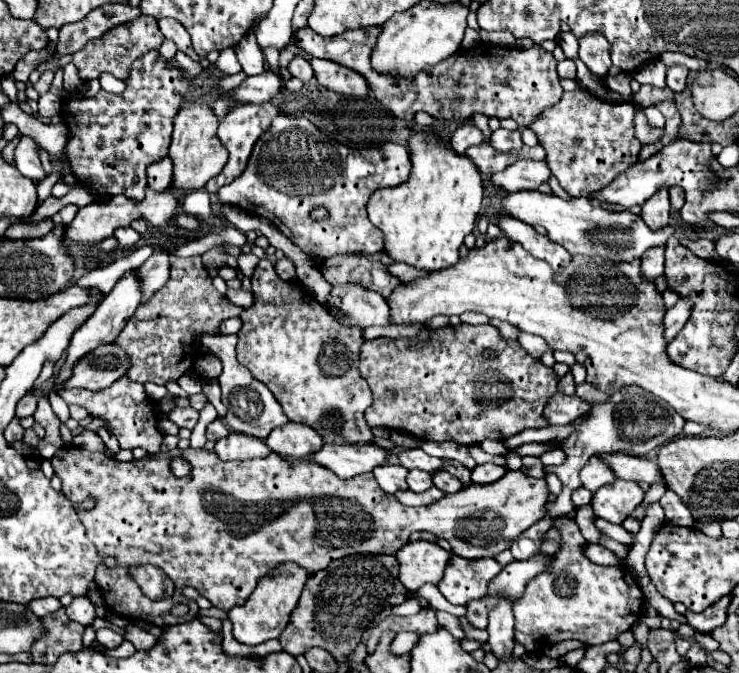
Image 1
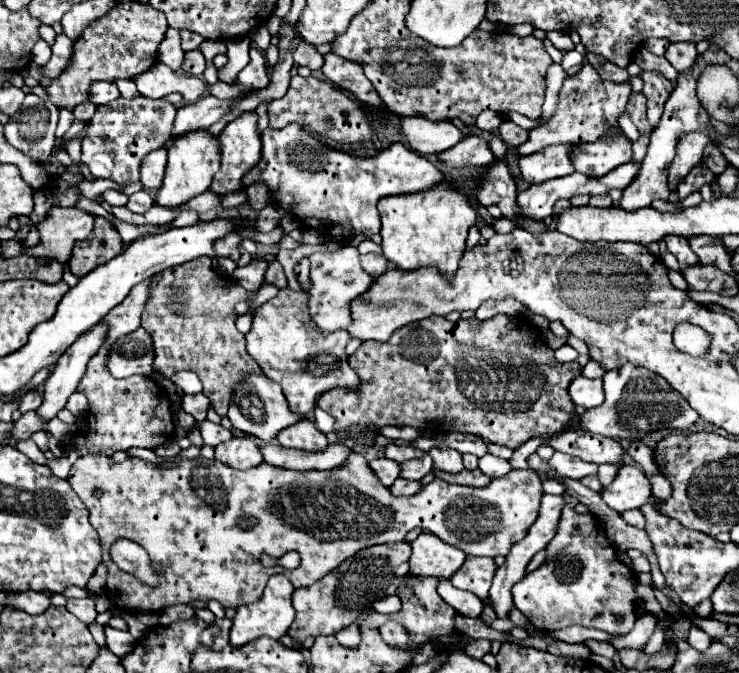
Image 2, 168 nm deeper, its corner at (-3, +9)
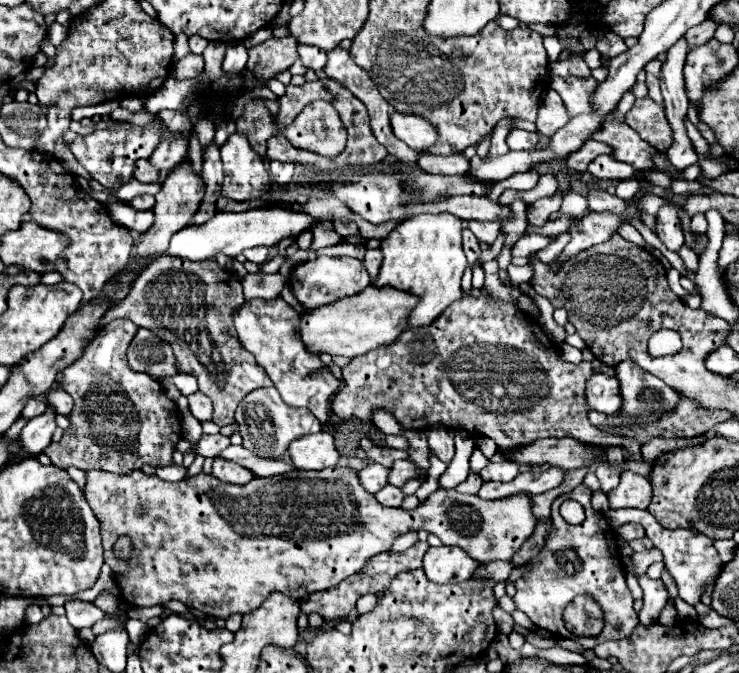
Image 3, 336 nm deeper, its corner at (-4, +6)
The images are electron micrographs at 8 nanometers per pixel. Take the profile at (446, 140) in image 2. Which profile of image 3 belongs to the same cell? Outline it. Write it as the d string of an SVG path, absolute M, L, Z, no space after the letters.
M392 112L390 114L390 126L396 138L406 142L412 150L422 152L424 148L432 146L436 142L436 130L428 124L428 120L412 114Z

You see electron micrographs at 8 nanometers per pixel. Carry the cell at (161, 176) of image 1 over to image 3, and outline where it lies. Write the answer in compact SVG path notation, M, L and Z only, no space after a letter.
M138 160L136 168L134 168L134 178L138 182L156 182L158 180L158 170L152 168L152 164L148 160Z

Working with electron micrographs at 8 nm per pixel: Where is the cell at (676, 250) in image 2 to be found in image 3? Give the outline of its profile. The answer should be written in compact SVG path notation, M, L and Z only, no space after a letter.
M664 204L656 214L656 234L668 250L678 250L684 244L684 232L678 216L680 206Z

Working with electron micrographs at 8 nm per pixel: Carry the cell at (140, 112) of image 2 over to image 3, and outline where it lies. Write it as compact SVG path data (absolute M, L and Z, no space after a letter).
M154 120L146 128L126 122L114 130L94 130L86 138L76 138L70 144L70 150L76 156L76 160L86 168L90 178L100 182L104 188L116 190L132 178L132 168L134 168L136 160L148 158L154 152L156 144L160 142L160 136L162 136L162 122L160 120Z

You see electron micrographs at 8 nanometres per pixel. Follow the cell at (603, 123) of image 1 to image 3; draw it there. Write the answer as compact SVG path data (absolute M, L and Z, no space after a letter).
M598 156L594 162L590 162L588 172L596 176L596 180L626 180L636 174L632 166L618 162L612 156Z

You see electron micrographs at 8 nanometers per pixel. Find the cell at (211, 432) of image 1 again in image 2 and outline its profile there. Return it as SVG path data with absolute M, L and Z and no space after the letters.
M211 421L201 423L199 429L201 429L203 443L205 443L205 445L213 445L213 447L219 445L219 443L223 443L223 441L227 441L227 439L233 435L233 433L227 431L223 425L217 425L217 423L211 423Z

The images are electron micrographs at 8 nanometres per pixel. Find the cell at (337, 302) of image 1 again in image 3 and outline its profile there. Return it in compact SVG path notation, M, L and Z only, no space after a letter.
M318 256L310 262L306 260L298 266L294 266L290 272L290 278L288 278L288 286L292 288L292 294L306 310L336 302L346 296L354 296L354 294L362 292L366 286L370 286L370 282L372 280L370 280L364 264L350 256Z

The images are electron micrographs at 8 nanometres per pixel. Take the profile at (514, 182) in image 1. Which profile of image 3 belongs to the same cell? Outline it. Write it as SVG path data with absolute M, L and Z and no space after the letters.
M588 140L578 152L574 152L574 154L570 154L568 158L566 158L566 168L570 170L570 172L586 172L586 168L588 168L588 164L596 158L596 156L600 156L600 154L614 154L612 152L612 148L608 148L608 144L604 144L604 142L596 142L596 140Z

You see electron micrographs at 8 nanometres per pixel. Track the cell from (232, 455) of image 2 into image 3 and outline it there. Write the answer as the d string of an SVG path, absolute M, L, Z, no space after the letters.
M220 458L214 460L212 476L216 476L216 478L222 480L222 482L238 484L238 486L248 484L248 482L254 478L254 474L252 474L250 470L238 466L238 464L234 464L234 462L228 462L228 460L220 460Z

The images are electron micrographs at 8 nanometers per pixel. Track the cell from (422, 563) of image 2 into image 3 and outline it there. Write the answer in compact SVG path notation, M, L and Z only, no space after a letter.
M456 546L430 548L424 558L424 572L428 580L436 584L466 582L472 578L478 566L480 562L472 560L462 548Z

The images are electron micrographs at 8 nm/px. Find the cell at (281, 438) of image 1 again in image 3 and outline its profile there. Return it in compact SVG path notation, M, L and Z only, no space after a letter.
M318 432L294 440L288 448L292 464L298 470L324 470L338 464L338 450L334 446L334 438L328 432Z

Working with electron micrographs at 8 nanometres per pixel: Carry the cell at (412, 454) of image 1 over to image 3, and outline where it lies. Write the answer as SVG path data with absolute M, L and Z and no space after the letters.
M362 438L362 450L366 452L366 456L372 460L372 462L378 462L386 468L390 468L396 460L402 460L402 458L408 458L408 452L406 450L392 450L388 446L376 446L370 438Z

